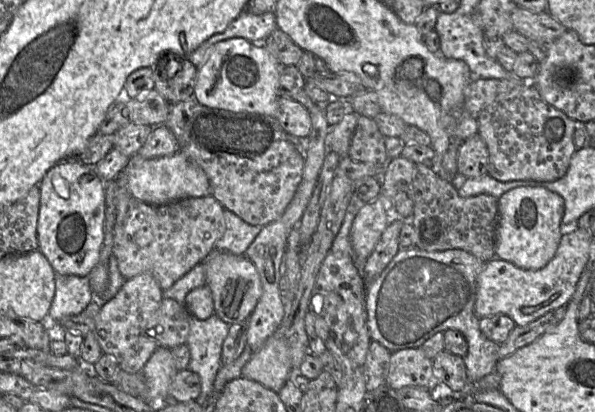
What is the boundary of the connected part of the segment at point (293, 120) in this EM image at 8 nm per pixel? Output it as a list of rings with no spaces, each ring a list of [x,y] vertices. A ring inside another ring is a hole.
[[[279,97],[277,120],[287,134],[303,140],[309,136],[312,126],[310,112],[298,101]]]

